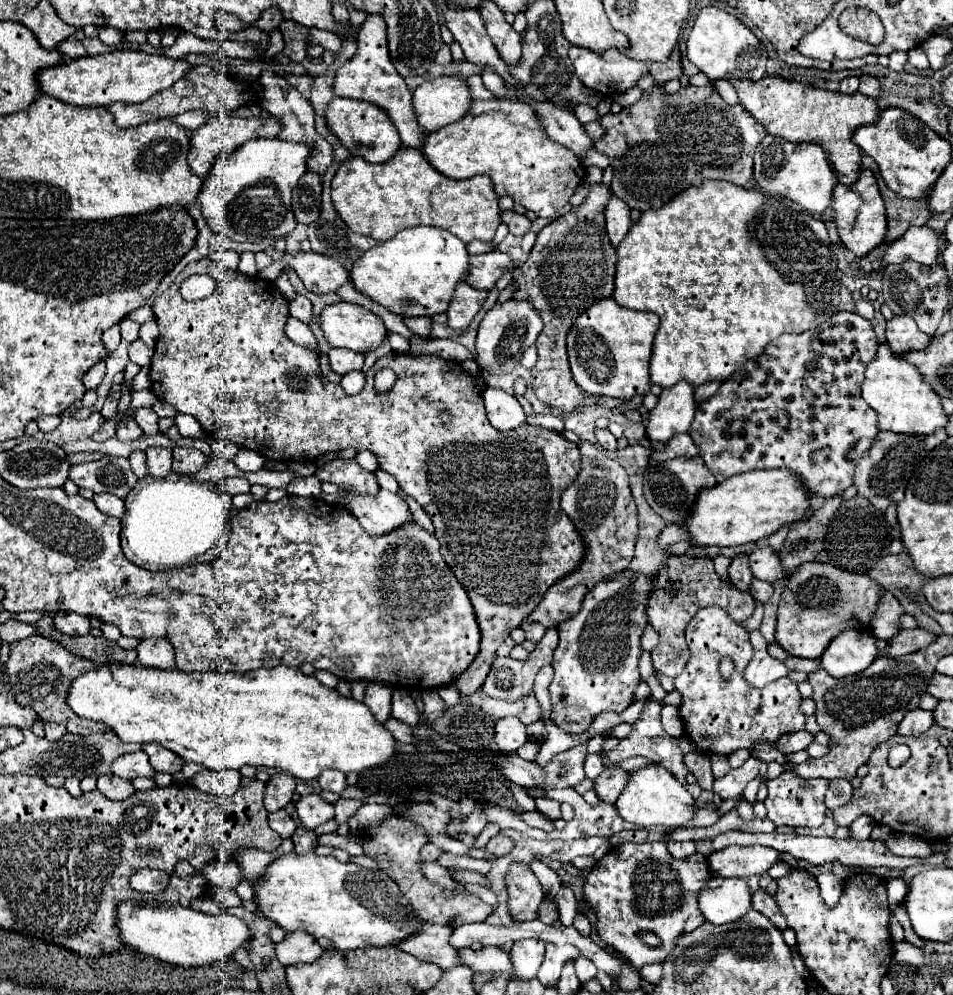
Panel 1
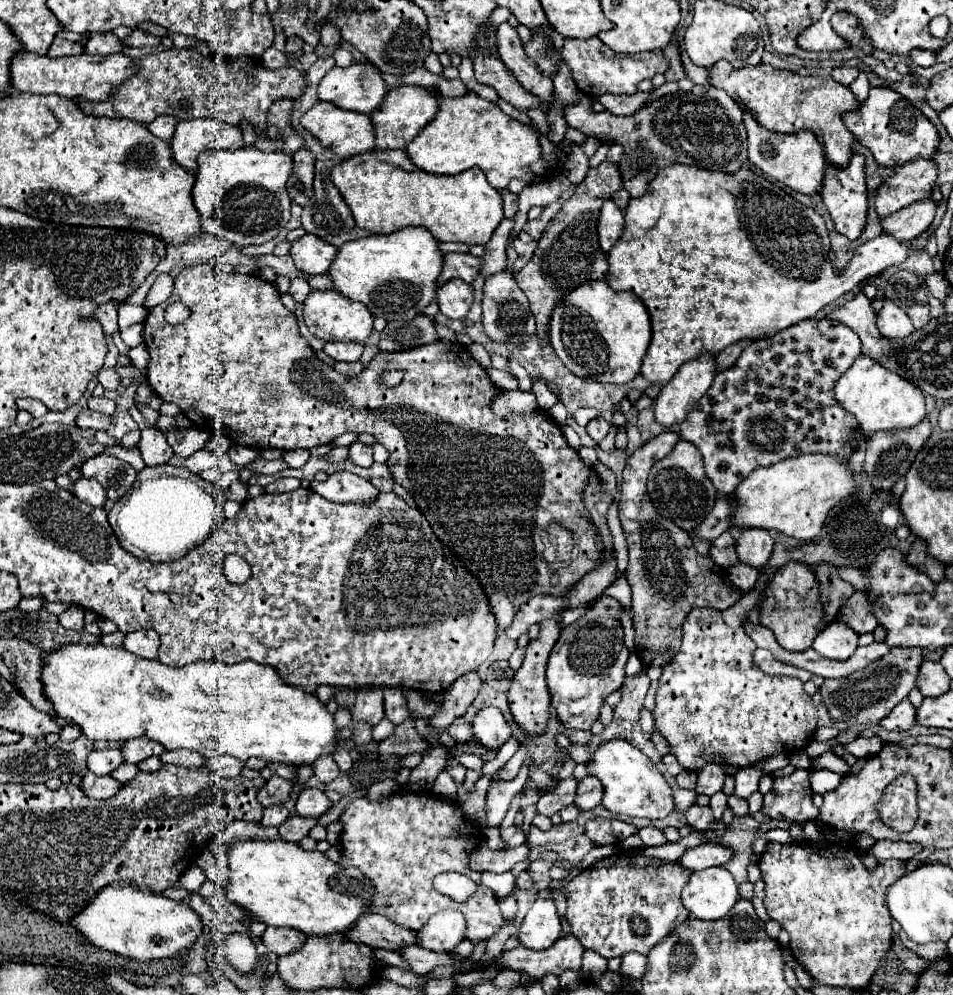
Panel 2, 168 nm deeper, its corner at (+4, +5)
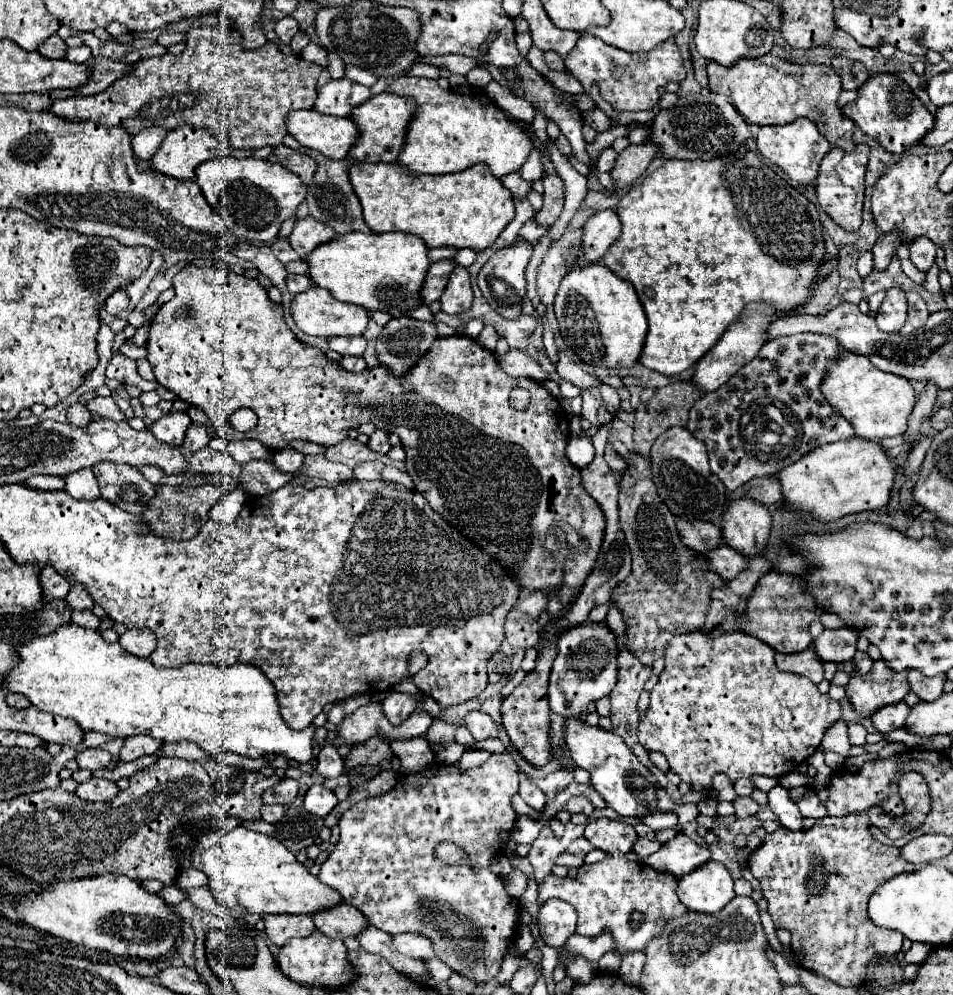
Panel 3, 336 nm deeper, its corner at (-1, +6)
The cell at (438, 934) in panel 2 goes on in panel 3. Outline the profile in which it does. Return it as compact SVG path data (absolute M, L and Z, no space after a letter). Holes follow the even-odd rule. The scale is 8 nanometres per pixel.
M395 935L393 937L393 945L395 949L399 949L403 955L411 957L411 959L433 959L433 943L421 935Z

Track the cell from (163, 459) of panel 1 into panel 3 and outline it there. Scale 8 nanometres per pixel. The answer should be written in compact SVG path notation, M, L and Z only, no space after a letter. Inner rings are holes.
M167 413L151 425L151 433L167 445L179 447L183 445L185 431L189 425L191 425L191 419L187 413Z

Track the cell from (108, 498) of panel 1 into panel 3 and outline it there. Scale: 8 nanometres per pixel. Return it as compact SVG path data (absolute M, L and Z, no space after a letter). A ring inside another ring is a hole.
M79 469L65 479L65 491L73 499L99 499L99 485L91 469Z

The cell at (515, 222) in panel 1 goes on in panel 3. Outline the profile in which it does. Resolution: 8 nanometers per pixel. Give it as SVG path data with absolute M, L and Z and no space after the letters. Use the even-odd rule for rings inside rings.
M515 171L515 173L511 173L511 175L505 175L501 181L503 181L503 185L513 193L513 197L519 197L519 199L527 197L527 193L529 193L529 189L531 189L531 185L521 177L521 171Z

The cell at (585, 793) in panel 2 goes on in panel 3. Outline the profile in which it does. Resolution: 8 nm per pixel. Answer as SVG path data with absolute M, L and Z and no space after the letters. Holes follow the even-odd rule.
M571 797L569 801L567 801L567 805L565 805L565 811L567 813L585 813L587 817L595 811L593 809L593 805L587 801L587 797Z

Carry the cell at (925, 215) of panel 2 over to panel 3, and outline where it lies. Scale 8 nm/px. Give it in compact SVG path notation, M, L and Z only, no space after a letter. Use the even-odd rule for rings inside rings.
M887 233L887 235L879 237L875 247L871 249L871 253L873 253L873 269L875 271L885 271L889 267L891 257L895 255L895 247L899 247L899 245L903 245L903 239L901 239L899 233L895 233L895 235Z

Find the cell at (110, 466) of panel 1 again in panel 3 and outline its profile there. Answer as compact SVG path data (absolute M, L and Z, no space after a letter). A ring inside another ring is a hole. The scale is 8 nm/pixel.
M99 463L93 467L93 473L99 481L101 497L127 513L139 515L151 501L151 495L155 495L155 485L149 483L137 467Z

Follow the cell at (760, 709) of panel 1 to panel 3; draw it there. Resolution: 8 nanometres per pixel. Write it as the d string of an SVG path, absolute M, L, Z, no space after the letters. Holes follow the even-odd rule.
M693 631L687 635L675 635L675 639L671 639L671 643L667 643L665 669L659 675L659 683L651 691L651 703L649 703L645 715L641 715L639 723L637 723L639 743L645 747L645 751L663 753L671 765L671 771L675 771L681 777L681 781L689 783L691 789L695 789L695 791L711 791L711 781L717 773L725 773L731 783L735 783L741 777L753 777L753 775L781 777L785 773L791 773L793 769L797 769L797 765L805 763L807 757L817 751L823 733L835 721L841 719L841 705L839 705L839 701L833 701L829 695L821 695L817 691L817 685L813 685L809 679L803 679L803 677L791 675L791 673L781 673L775 667L773 655L775 655L775 651L769 645L765 645L763 641L759 641L751 635L743 635L743 633L727 633L717 639L711 639L709 633L701 633L701 631Z

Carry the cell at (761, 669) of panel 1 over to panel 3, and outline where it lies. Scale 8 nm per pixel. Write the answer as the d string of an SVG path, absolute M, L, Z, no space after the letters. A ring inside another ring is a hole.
M813 647L801 651L801 653L795 653L795 655L777 653L775 661L777 661L779 671L789 671L789 673L807 677L815 685L819 685L823 681L823 665L819 663Z

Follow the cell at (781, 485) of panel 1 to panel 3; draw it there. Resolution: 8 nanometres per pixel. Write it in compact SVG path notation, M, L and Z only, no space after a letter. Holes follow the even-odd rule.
M861 437L823 445L779 473L783 497L789 507L811 513L819 521L833 521L849 513L887 505L895 477L897 463L887 451L879 443Z

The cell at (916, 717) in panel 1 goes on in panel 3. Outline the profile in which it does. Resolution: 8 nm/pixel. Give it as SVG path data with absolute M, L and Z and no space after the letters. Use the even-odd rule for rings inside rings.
M905 701L893 703L893 705L885 705L879 711L875 711L871 723L879 733L889 733L893 729L901 729L905 725L905 719L909 715L909 707L905 705Z

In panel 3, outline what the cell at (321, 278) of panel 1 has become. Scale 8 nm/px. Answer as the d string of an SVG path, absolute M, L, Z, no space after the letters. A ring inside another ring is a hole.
M307 215L307 217L295 221L293 231L289 235L289 243L301 255L301 259L307 259L307 255L315 247L331 241L333 237L335 237L335 231L331 231L331 227L327 227L325 223L319 223L317 219L311 219Z

